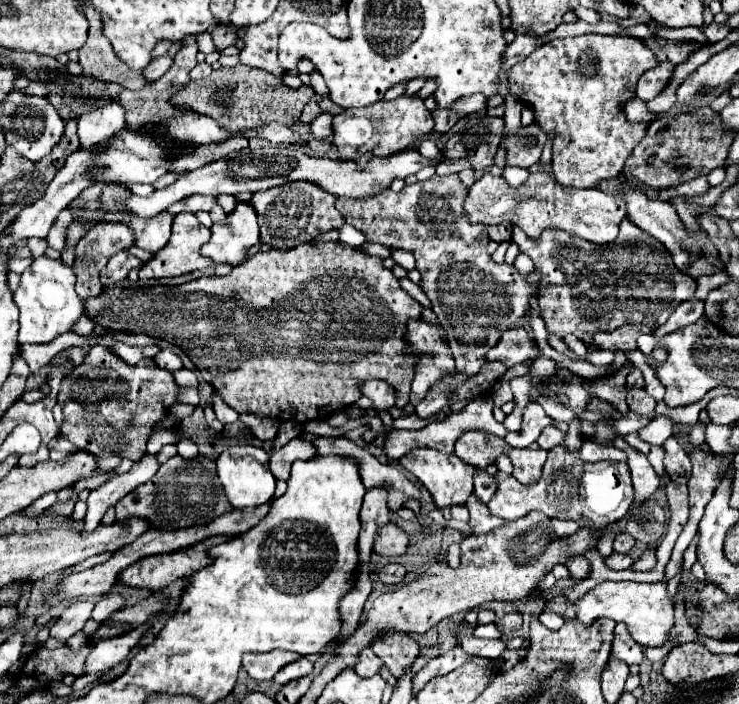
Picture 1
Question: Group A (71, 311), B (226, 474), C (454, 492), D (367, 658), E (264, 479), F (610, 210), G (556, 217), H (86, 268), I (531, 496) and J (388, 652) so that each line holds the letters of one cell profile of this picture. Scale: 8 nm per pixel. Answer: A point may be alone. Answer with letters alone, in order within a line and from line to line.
A
B E
C
D
F G
H
I
J

